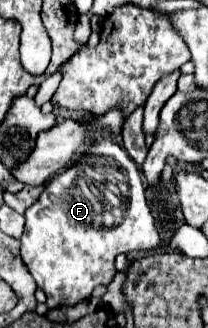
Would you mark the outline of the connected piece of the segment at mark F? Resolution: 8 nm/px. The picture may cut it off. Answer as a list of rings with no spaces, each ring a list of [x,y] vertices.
[[[97,138],[87,154],[75,162],[69,170],[61,172],[47,182],[39,200],[25,212],[25,232],[21,236],[21,258],[35,278],[37,286],[41,284],[47,300],[47,308],[75,306],[87,298],[95,286],[111,282],[115,276],[115,256],[119,250],[149,250],[161,246],[161,238],[151,216],[151,208],[145,198],[145,186],[137,164],[127,156],[127,152],[113,142],[111,138]]]

